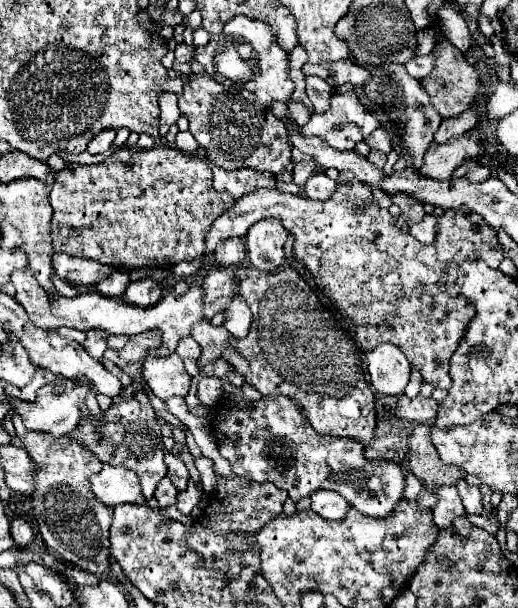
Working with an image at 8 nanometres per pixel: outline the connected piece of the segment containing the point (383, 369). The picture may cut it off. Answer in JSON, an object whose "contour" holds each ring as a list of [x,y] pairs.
{"contour":[[[386,342],[368,352],[368,372],[372,390],[402,396],[410,378],[410,362],[398,346]]]}

